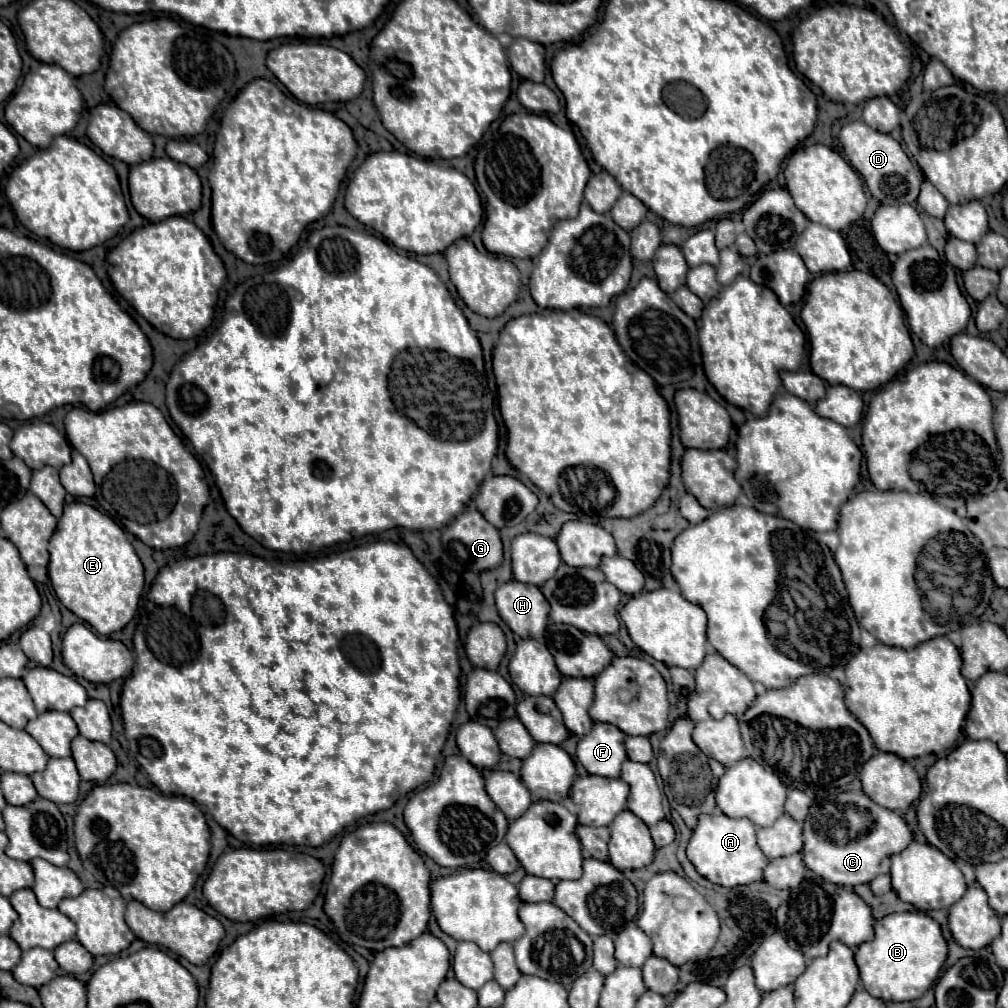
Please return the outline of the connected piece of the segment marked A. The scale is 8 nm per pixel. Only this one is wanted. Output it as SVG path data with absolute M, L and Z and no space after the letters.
M723 813L701 817L687 845L687 857L699 875L721 887L749 885L763 879L763 869L769 863L755 841L755 825L749 819L731 819Z

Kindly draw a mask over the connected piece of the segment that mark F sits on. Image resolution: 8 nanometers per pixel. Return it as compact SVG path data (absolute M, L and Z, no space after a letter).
M595 723L591 733L581 737L577 745L577 759L591 775L617 779L625 753L625 733L609 723Z

